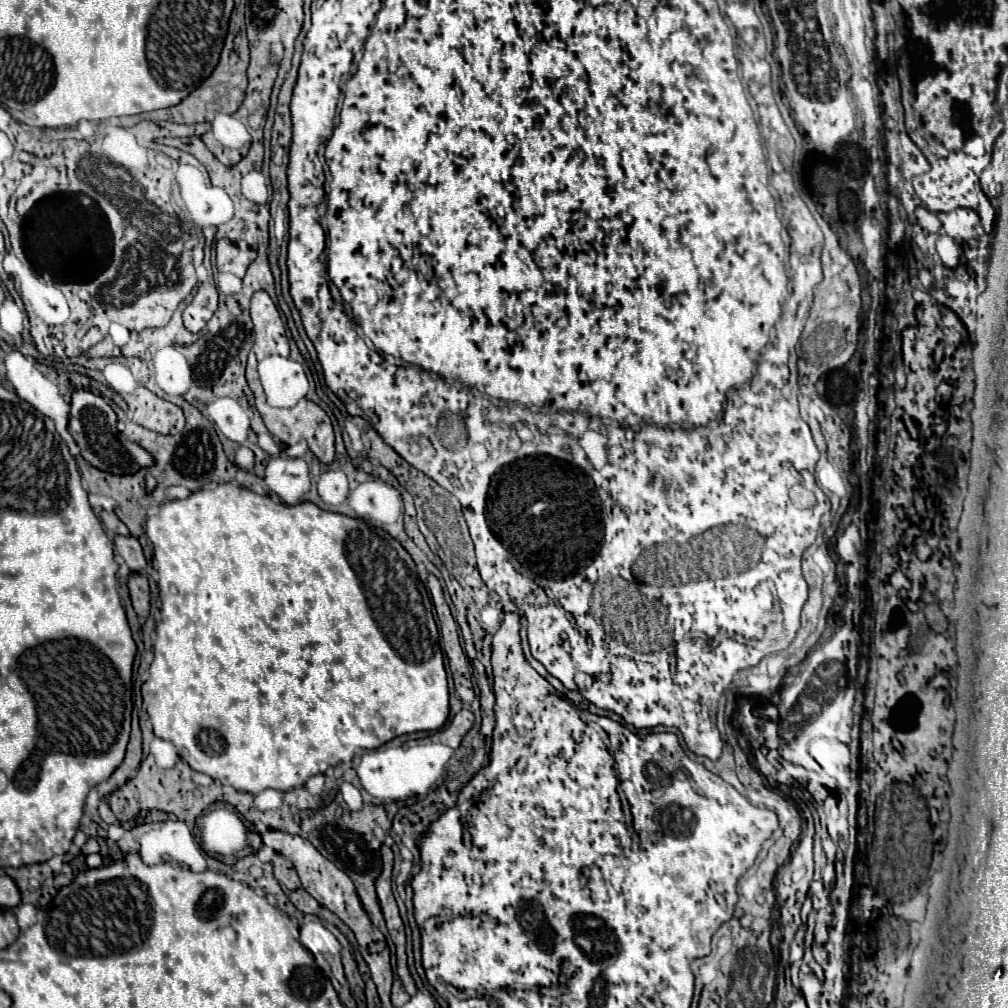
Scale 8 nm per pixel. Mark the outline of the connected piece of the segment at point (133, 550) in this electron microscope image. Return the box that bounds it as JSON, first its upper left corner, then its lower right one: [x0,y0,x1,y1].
[115,535,147,573]

